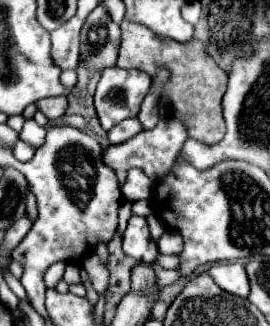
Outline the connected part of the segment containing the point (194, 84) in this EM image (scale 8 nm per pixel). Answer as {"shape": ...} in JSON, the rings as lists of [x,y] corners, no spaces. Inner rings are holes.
{"shape":[[[122,21],[122,45],[118,53],[118,67],[124,69],[142,69],[154,77],[154,67],[164,65],[170,69],[170,81],[164,85],[162,95],[166,95],[172,101],[172,111],[176,117],[184,119],[188,127],[188,135],[192,139],[198,139],[206,145],[214,145],[224,137],[226,125],[222,117],[222,95],[226,91],[228,75],[212,61],[212,57],[206,53],[204,45],[196,39],[188,43],[178,43],[168,37],[154,35],[148,27],[142,27],[140,23]]]}

